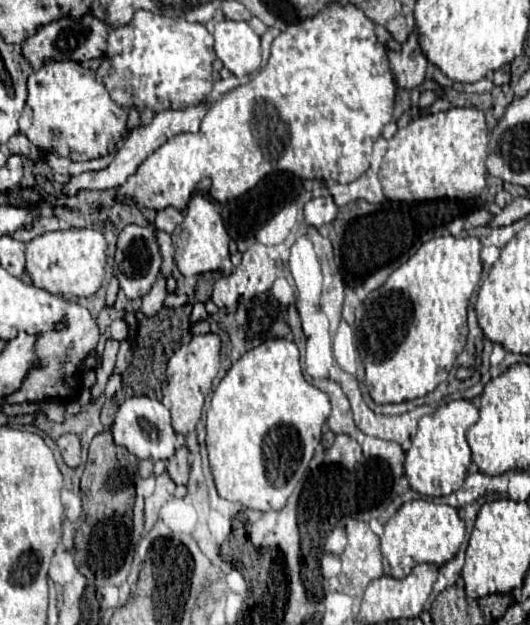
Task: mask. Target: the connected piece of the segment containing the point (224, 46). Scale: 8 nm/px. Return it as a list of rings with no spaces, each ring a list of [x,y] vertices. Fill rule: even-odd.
[[[223,19],[215,25],[215,53],[233,75],[249,75],[261,65],[259,35],[245,21]]]

